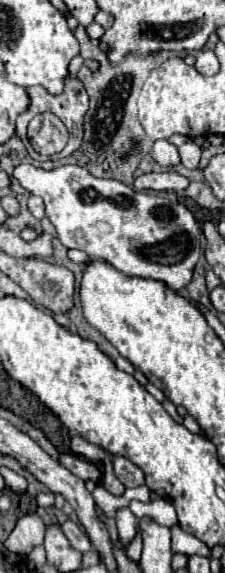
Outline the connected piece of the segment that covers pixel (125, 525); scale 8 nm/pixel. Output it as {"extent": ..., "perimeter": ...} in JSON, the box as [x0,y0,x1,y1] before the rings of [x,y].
{"extent":[116,508,136,546],"perimeter":[[[120,508],[116,512],[116,526],[118,526],[118,534],[120,534],[122,544],[128,546],[130,540],[134,538],[134,534],[136,534],[136,518],[134,518],[134,514],[128,508]]]}

